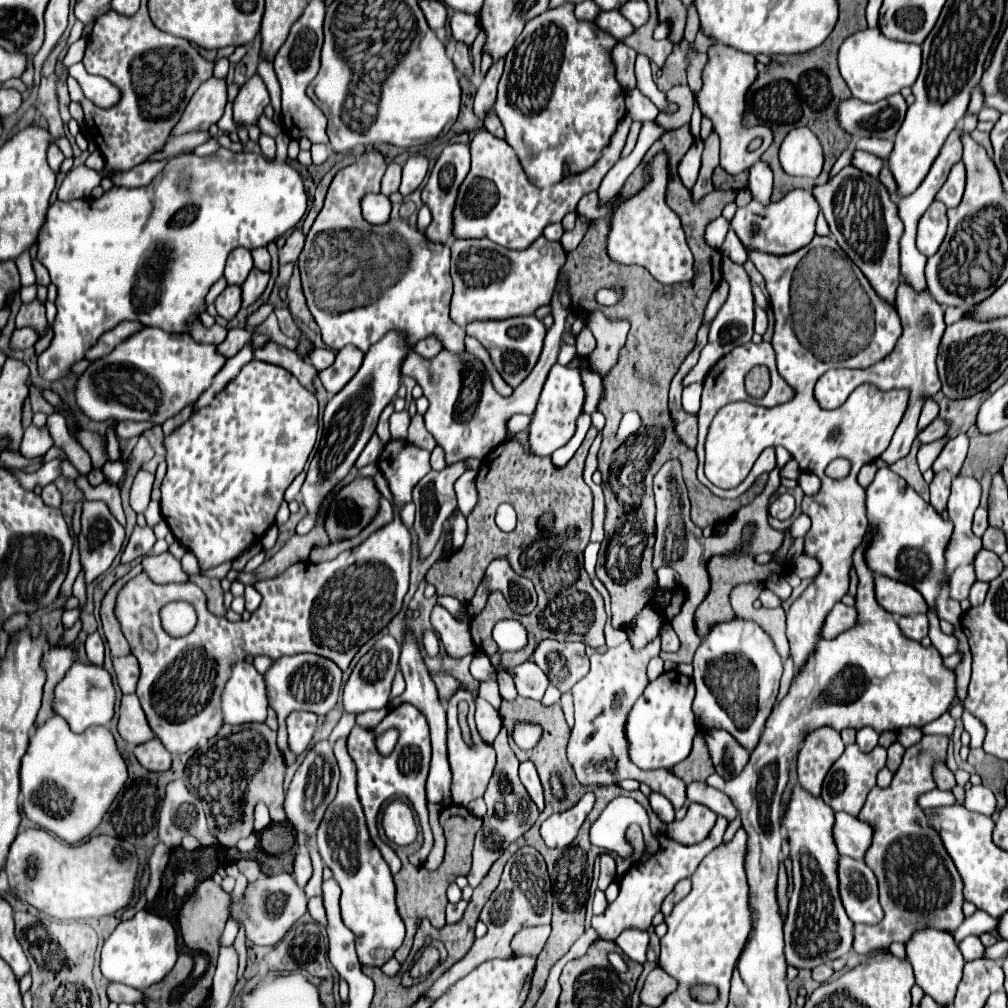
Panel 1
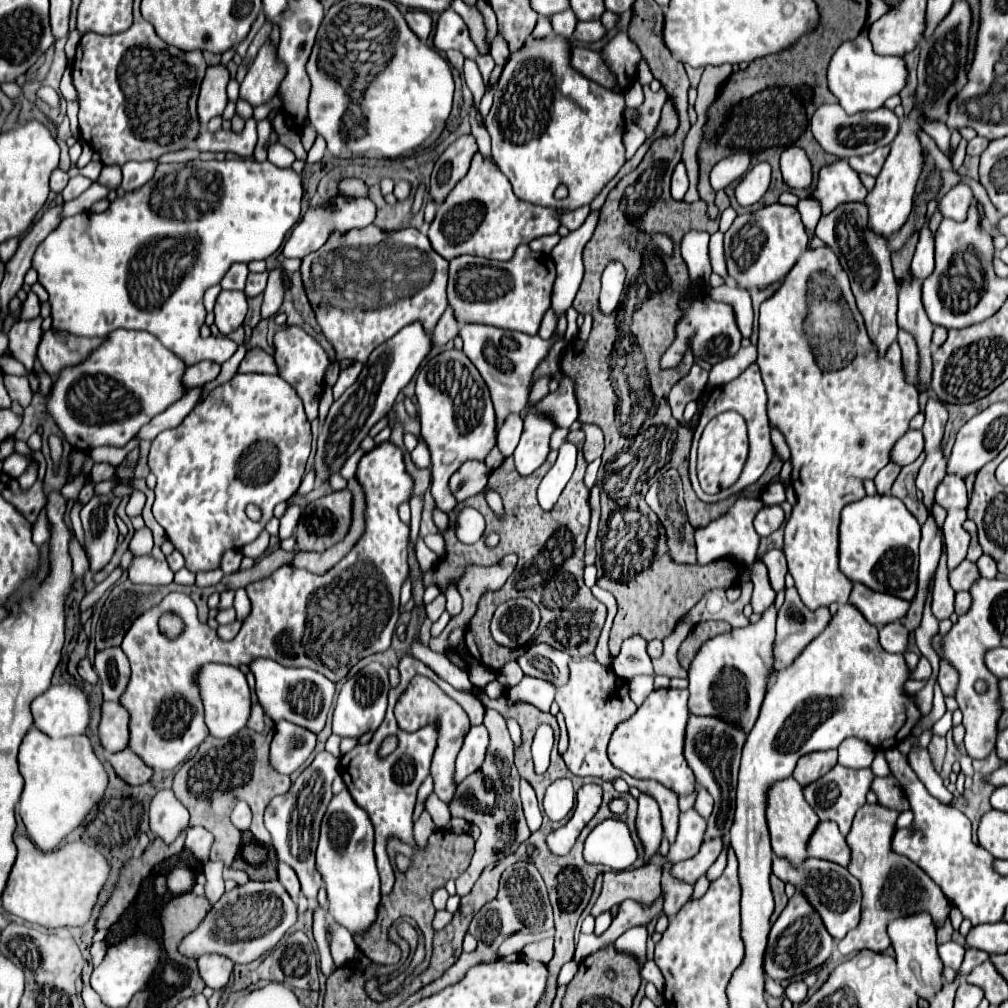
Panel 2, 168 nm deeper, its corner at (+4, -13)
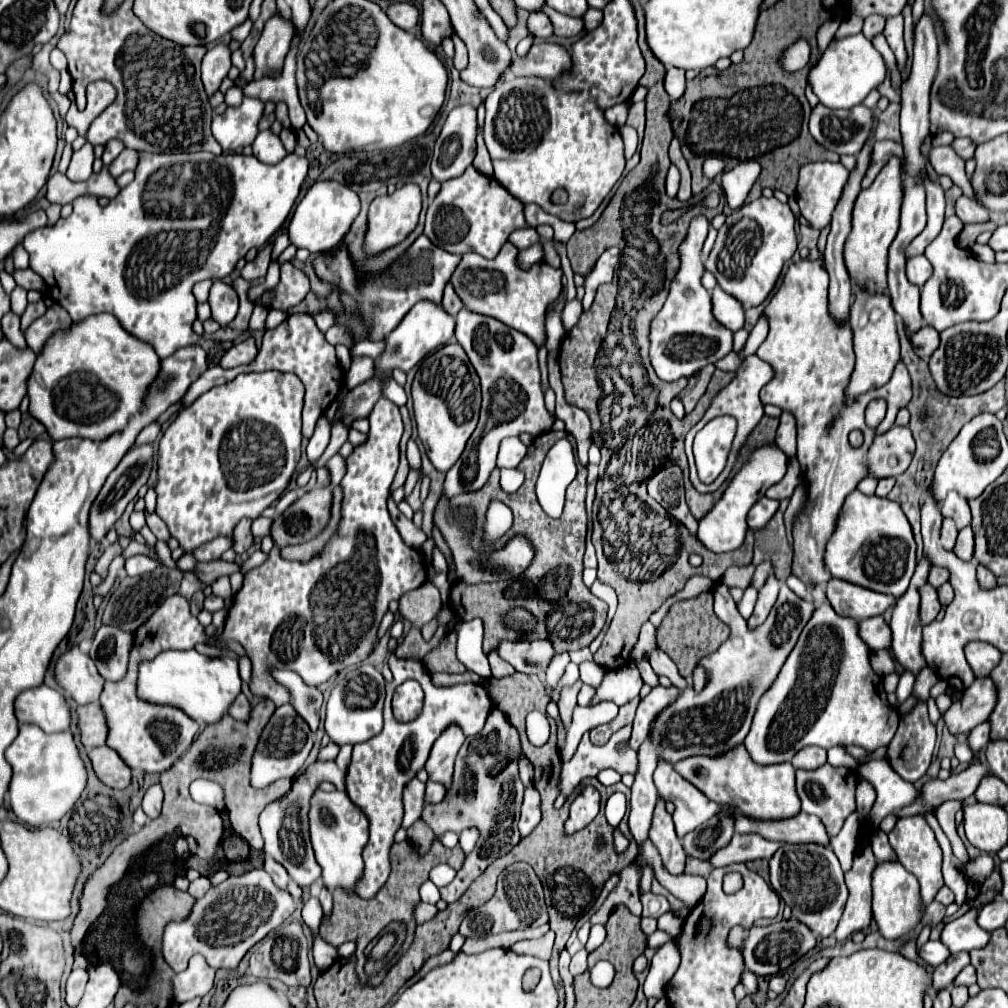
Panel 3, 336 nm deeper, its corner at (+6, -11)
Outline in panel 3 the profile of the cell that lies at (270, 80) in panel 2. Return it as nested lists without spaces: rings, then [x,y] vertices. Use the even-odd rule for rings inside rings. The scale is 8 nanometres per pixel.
[[[273,15],[255,45],[255,79],[269,77],[283,69],[285,55],[289,53],[289,43],[293,39],[293,25],[279,15]]]

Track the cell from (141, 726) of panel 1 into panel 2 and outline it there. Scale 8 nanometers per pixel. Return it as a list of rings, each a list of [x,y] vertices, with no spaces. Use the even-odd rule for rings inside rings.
[[[103,701],[99,741],[107,753],[123,751],[129,743],[129,713],[115,701]]]

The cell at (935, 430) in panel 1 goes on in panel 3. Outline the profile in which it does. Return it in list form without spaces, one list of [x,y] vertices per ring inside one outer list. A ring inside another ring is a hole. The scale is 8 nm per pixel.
[[[893,427],[891,431],[875,437],[867,467],[873,477],[897,477],[907,471],[915,451],[915,441],[909,427]]]

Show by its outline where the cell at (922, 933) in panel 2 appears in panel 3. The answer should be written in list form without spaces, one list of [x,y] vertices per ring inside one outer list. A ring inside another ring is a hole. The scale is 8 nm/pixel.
[[[879,863],[873,873],[873,917],[879,933],[889,941],[899,941],[907,937],[921,923],[925,913],[925,903],[919,895],[917,879],[905,871],[901,863]]]

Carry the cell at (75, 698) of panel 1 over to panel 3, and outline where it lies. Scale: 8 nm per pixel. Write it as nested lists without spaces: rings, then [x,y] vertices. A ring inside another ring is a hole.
[[[47,685],[23,691],[15,701],[15,713],[19,723],[33,723],[45,733],[69,731],[71,727],[65,695]]]

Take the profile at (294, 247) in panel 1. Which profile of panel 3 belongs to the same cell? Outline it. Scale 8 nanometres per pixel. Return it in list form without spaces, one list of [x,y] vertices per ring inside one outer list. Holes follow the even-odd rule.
[[[317,181],[301,199],[301,203],[295,207],[293,219],[289,223],[289,239],[295,247],[307,249],[309,253],[327,251],[335,247],[339,241],[343,241],[345,233],[357,219],[359,211],[361,211],[361,201],[355,191],[343,187],[337,181]]]

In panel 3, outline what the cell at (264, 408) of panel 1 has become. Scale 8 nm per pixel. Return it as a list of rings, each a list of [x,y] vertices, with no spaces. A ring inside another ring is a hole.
[[[263,371],[263,373],[239,373],[231,383],[219,385],[209,389],[207,393],[203,393],[199,399],[193,401],[193,405],[189,405],[187,409],[179,411],[177,417],[171,421],[171,425],[167,427],[167,431],[163,433],[161,441],[159,441],[159,457],[157,457],[157,483],[155,483],[155,493],[157,493],[157,507],[155,513],[167,523],[171,537],[175,537],[181,545],[181,549],[185,553],[193,553],[197,547],[213,541],[215,537],[233,537],[233,529],[235,525],[243,519],[243,517],[261,517],[261,513],[275,503],[283,491],[289,487],[289,481],[295,473],[295,467],[301,459],[301,441],[303,441],[303,433],[301,433],[301,411],[303,411],[303,383],[299,381],[297,375],[293,373],[281,373],[281,371]]]

